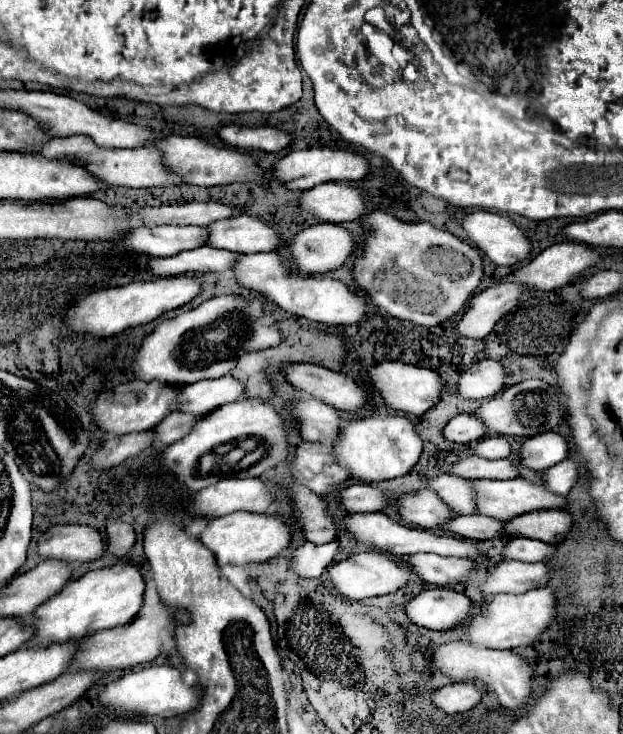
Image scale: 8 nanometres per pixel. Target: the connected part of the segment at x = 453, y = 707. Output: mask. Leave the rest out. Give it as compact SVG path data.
M454 683L434 691L430 699L440 711L454 715L454 713L470 711L480 701L480 697L482 693L476 687L476 683Z

